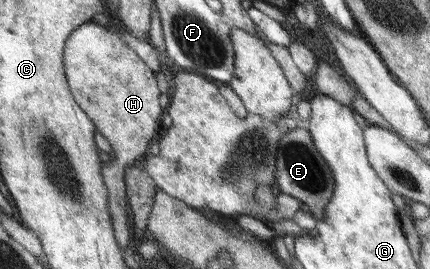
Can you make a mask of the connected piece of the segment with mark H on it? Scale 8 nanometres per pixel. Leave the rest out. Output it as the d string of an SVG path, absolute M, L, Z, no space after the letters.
M87 23L80 26L70 38L66 50L66 67L70 78L71 88L75 98L82 104L87 114L95 121L99 132L107 138L114 151L113 161L104 168L107 190L110 190L110 211L115 228L115 238L120 246L127 246L131 242L131 219L126 195L126 182L124 176L126 170L135 161L144 158L148 153L151 143L157 139L161 131L161 118L164 109L159 105L161 91L157 87L156 73L123 41L117 33L109 31L99 23Z

